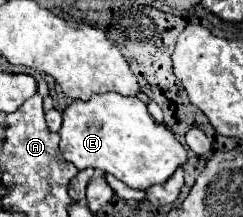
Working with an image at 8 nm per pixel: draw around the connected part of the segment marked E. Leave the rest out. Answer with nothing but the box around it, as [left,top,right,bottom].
[60,92,188,190]

